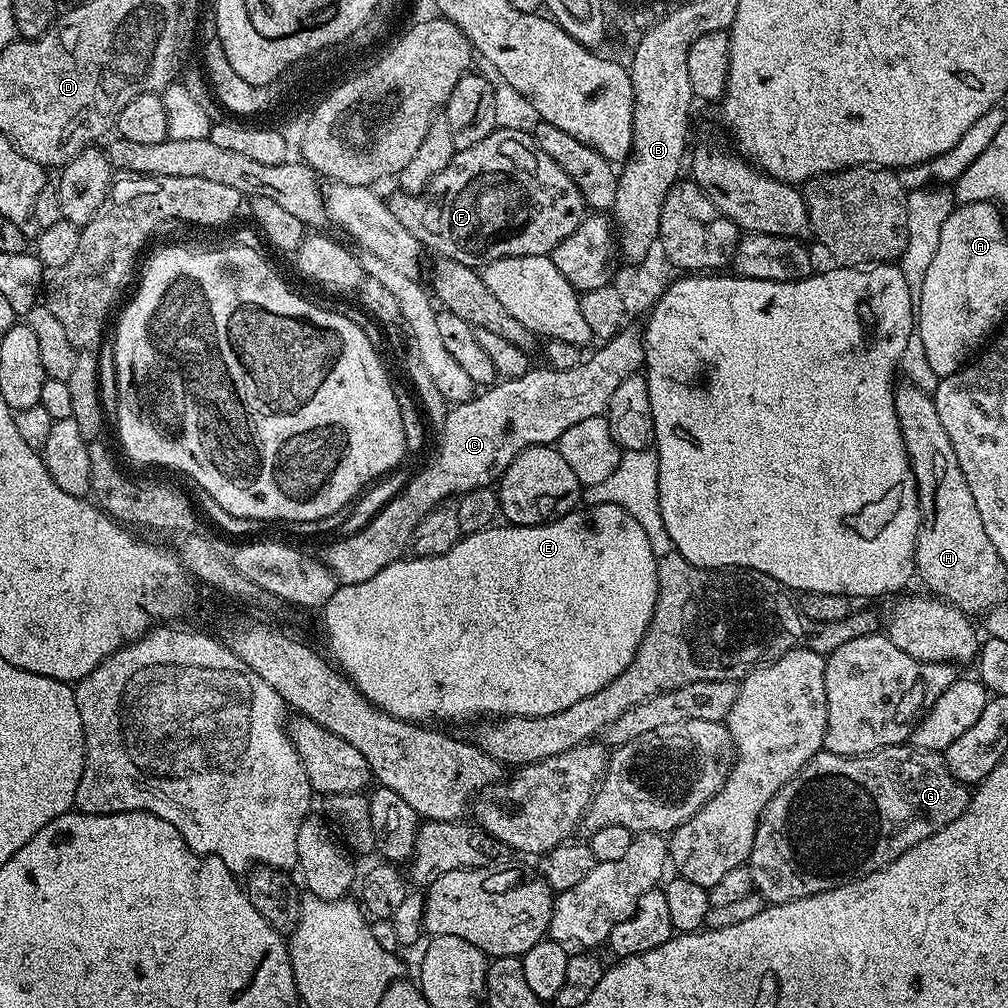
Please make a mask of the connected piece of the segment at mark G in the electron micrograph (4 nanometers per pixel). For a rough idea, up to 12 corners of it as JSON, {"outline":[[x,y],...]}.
{"outline":[[908,742],[821,750],[746,861],[768,904],[882,870],[970,792]]}

